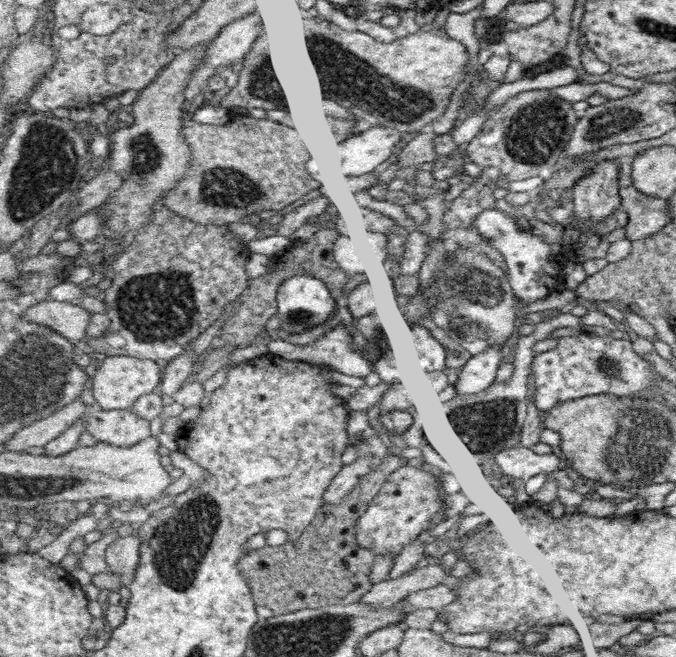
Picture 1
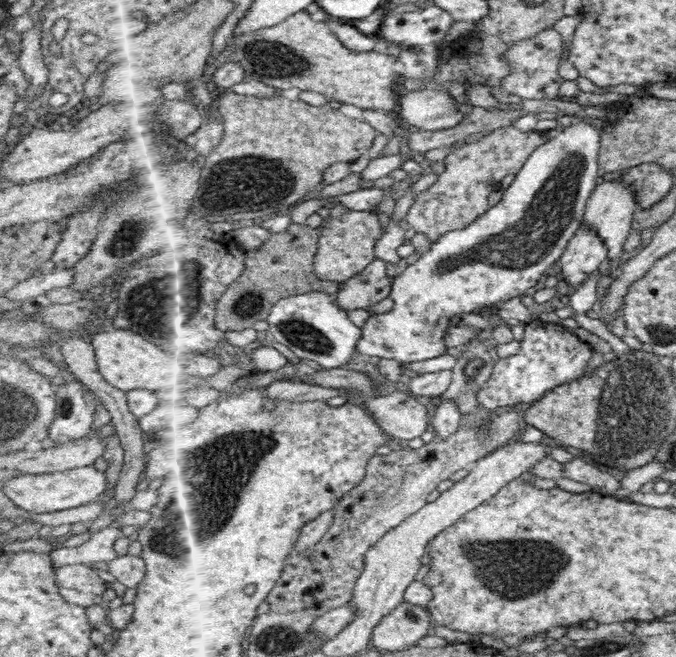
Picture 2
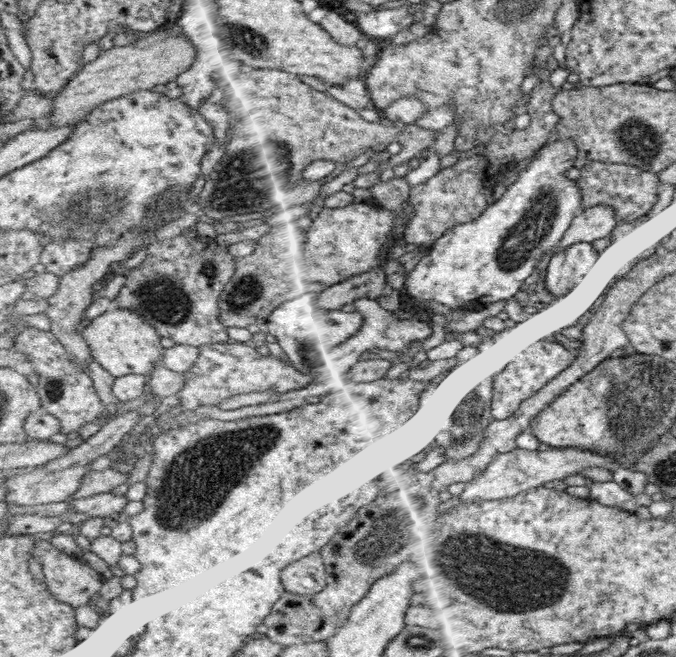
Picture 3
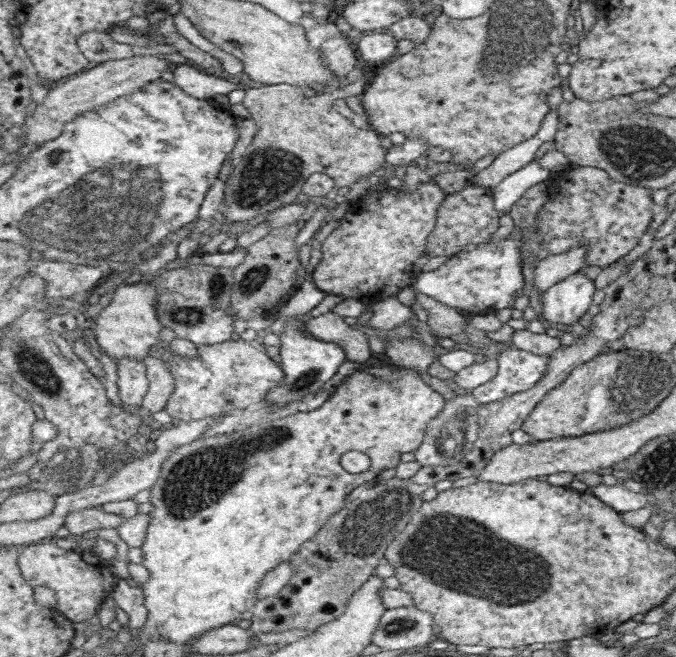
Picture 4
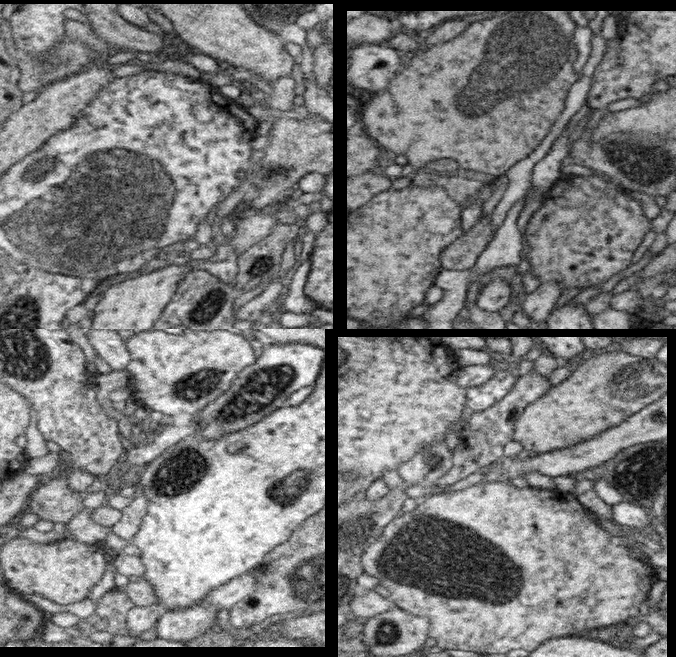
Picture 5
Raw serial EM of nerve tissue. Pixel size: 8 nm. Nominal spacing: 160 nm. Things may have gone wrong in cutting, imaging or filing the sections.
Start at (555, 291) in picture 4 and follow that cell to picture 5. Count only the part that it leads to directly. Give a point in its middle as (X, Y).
(572, 324)

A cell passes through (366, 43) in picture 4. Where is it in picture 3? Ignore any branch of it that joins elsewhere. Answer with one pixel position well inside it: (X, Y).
(376, 24)

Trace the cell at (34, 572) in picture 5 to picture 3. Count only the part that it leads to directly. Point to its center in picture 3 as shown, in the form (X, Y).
(69, 578)

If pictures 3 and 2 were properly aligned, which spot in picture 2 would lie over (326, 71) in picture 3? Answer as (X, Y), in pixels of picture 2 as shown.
(336, 84)

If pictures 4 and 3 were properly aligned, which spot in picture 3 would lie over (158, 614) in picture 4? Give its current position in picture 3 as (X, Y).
(166, 628)

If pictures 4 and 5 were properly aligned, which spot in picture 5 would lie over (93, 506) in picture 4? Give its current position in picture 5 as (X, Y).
(80, 496)

